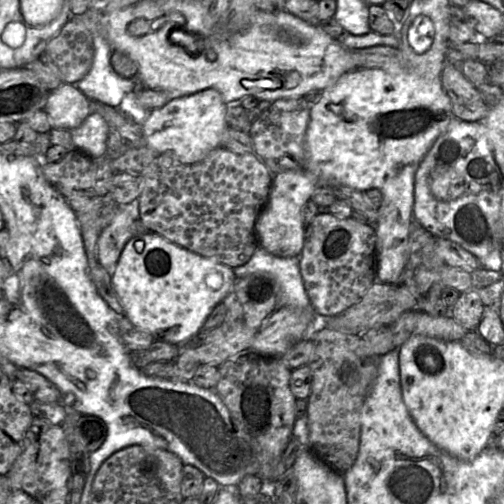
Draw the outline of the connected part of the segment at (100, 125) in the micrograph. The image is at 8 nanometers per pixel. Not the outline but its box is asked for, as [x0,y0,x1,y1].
[71,111,111,158]

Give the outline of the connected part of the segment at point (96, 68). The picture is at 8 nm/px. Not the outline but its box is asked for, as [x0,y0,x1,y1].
[71,8,139,107]

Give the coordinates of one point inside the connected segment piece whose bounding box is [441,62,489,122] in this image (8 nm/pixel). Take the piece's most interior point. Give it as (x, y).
(467, 104)

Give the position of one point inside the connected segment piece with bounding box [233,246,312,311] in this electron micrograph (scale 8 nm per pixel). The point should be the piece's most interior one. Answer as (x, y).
(285, 274)

